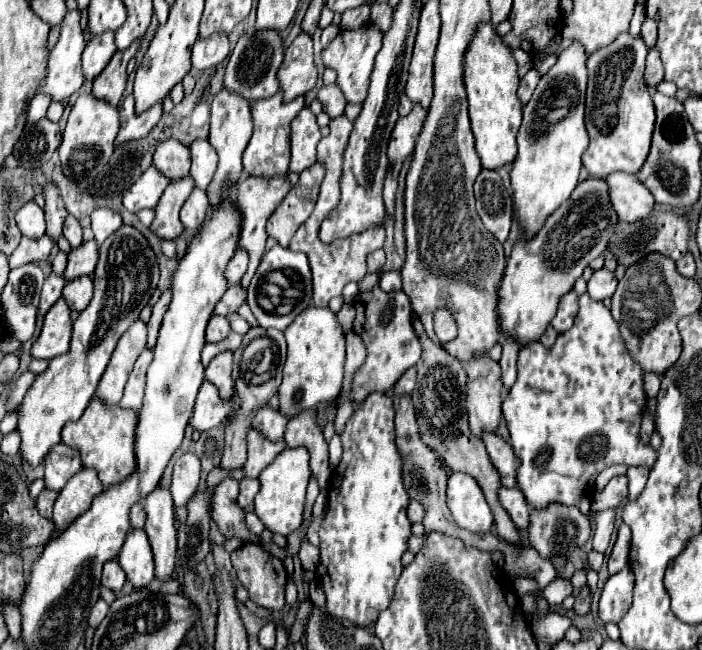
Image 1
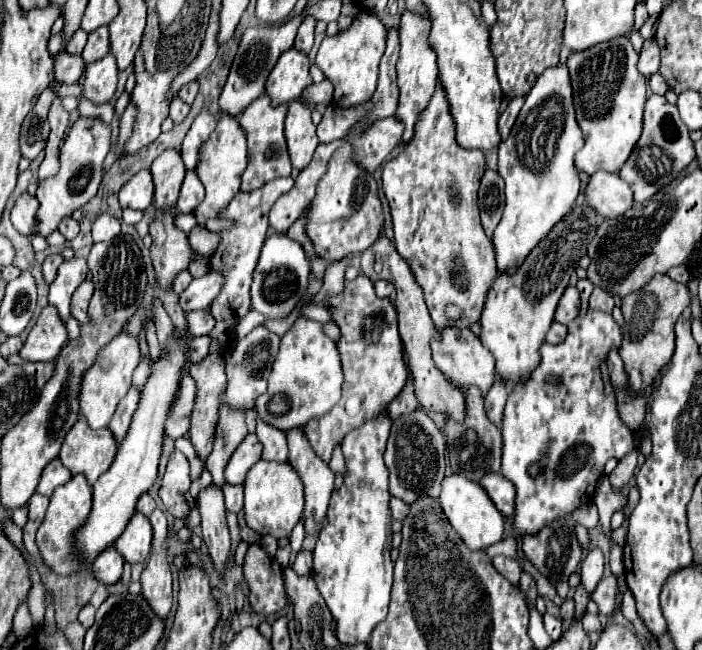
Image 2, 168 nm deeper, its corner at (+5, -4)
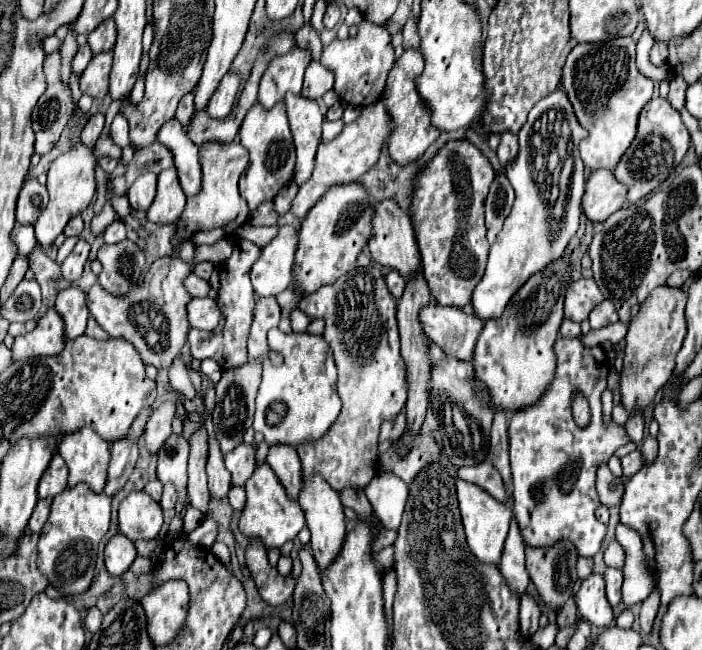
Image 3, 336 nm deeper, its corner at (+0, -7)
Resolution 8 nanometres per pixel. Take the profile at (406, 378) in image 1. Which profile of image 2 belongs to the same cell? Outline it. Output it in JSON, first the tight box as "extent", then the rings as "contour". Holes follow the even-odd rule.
{"extent":[387,378,417,420],"contour":[[[409,378],[407,384],[405,384],[405,388],[399,392],[399,396],[389,404],[387,412],[389,412],[391,420],[395,420],[395,418],[401,416],[401,414],[413,412],[415,406],[417,406],[417,400],[415,400],[415,394],[413,394],[413,382],[411,382],[411,378]]]}

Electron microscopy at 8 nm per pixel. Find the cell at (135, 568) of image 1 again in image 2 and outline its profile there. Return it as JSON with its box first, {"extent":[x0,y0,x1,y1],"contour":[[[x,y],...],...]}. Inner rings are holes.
{"extent":[113,512,153,566],"contour":[[[135,512],[131,522],[127,524],[127,530],[123,530],[119,540],[115,540],[113,548],[123,556],[125,562],[135,566],[149,558],[151,536],[153,536],[153,532],[151,532],[149,518]]]}

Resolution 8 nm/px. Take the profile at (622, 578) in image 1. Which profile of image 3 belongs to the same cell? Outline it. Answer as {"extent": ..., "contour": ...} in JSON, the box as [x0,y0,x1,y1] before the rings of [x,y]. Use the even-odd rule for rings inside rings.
{"extent":[604,567,622,607],"contour":[[[606,567],[604,571],[604,581],[606,581],[606,595],[612,607],[616,607],[622,601],[620,589],[622,589],[622,571],[616,567]]]}

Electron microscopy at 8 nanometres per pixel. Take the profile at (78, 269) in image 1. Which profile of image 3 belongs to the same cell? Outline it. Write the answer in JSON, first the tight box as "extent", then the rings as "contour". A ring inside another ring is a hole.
{"extent":[56,287,88,339],"contour":[[[68,287],[58,293],[56,297],[56,311],[64,319],[64,335],[66,339],[74,339],[84,335],[86,321],[88,321],[88,307],[86,295],[80,287]]]}

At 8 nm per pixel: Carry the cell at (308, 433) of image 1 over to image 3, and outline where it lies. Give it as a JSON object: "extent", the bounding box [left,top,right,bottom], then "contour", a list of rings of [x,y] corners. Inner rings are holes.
{"extent":[298,475,346,571],"contour":[[[314,475],[308,483],[302,485],[302,493],[300,493],[298,503],[300,503],[300,507],[302,507],[304,513],[306,513],[308,529],[310,529],[310,533],[312,533],[310,547],[312,547],[314,559],[316,559],[320,571],[326,571],[326,569],[334,563],[334,559],[338,557],[338,553],[340,553],[340,549],[342,549],[342,543],[344,543],[344,537],[346,537],[344,505],[340,503],[338,491],[334,491],[320,475]]]}

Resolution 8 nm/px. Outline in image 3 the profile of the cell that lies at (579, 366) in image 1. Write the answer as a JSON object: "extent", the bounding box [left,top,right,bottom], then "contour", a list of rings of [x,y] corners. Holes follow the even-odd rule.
{"extent":[508,337,628,557],"contour":[[[560,337],[556,339],[554,345],[556,357],[558,357],[558,367],[556,367],[556,377],[552,385],[546,389],[542,399],[526,407],[518,413],[512,415],[510,425],[508,425],[508,437],[510,437],[510,463],[512,463],[512,479],[514,479],[514,515],[518,519],[522,537],[526,545],[530,547],[552,547],[552,543],[560,539],[570,539],[572,545],[576,547],[578,555],[594,557],[600,547],[604,545],[606,539],[606,525],[596,521],[594,509],[598,507],[598,491],[596,491],[596,469],[602,461],[608,461],[610,455],[624,443],[628,443],[628,435],[624,427],[618,423],[604,425],[602,421],[602,401],[600,395],[606,389],[606,375],[608,375],[608,365],[602,363],[602,373],[600,373],[600,363],[590,357],[590,349],[582,345],[580,339],[566,339]],[[580,393],[588,399],[590,409],[592,409],[592,423],[586,429],[580,429],[574,419],[572,419],[572,395]]]}

